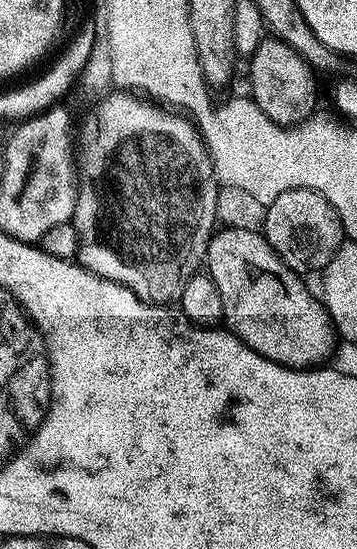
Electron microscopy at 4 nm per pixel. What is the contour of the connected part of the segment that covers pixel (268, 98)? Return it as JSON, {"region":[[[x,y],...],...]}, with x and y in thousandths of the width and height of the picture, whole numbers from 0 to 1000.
{"region":[[[734,71],[723,78],[695,113],[697,155],[709,160],[703,182],[776,228],[815,231],[891,197],[888,169],[877,164],[882,133],[804,77],[784,71],[754,73]]]}

